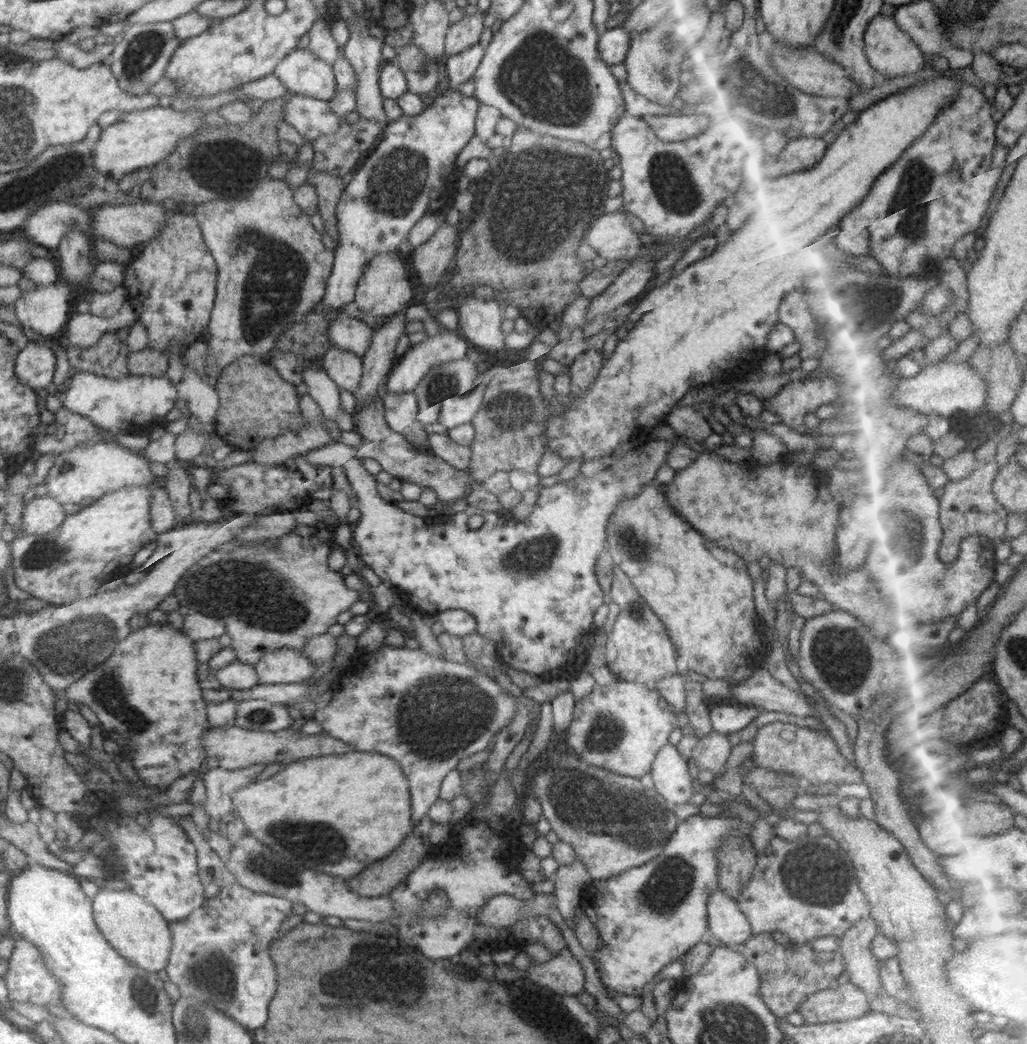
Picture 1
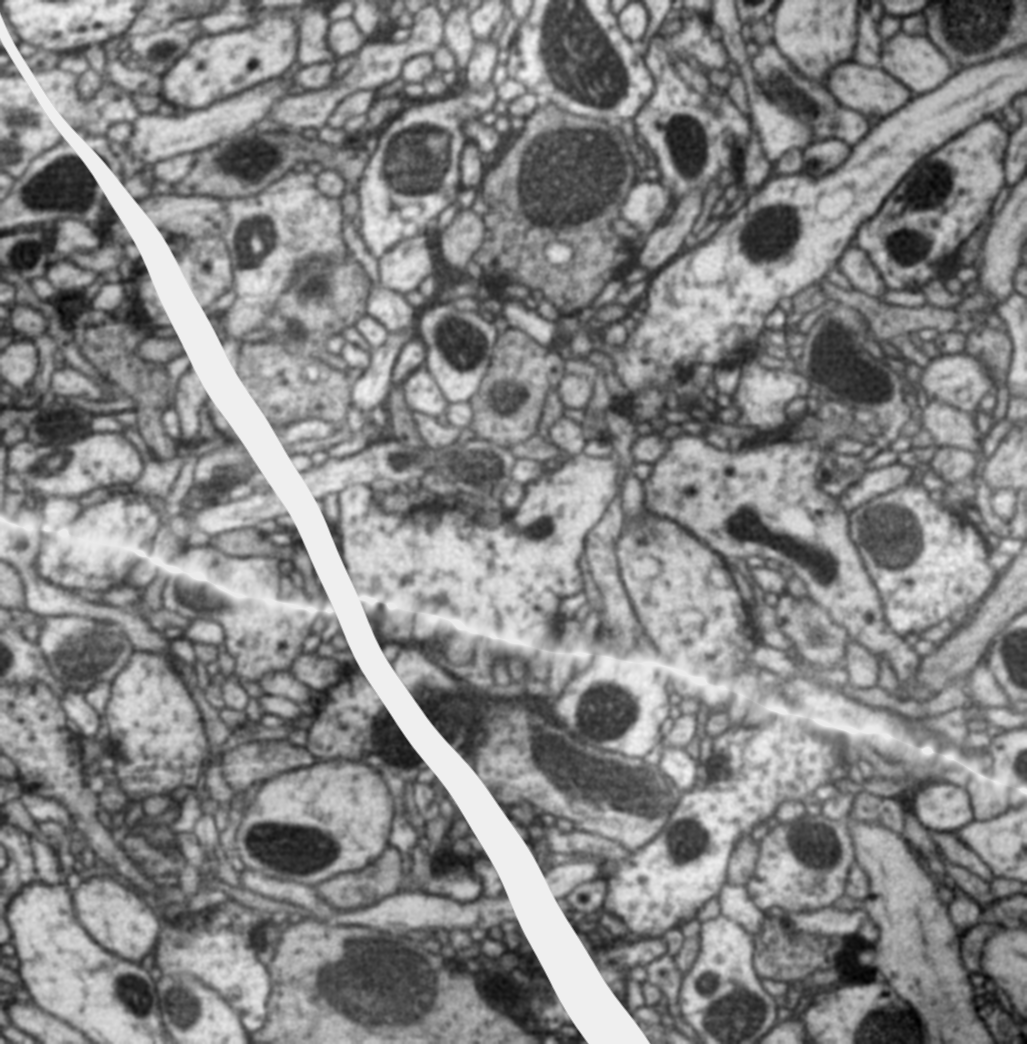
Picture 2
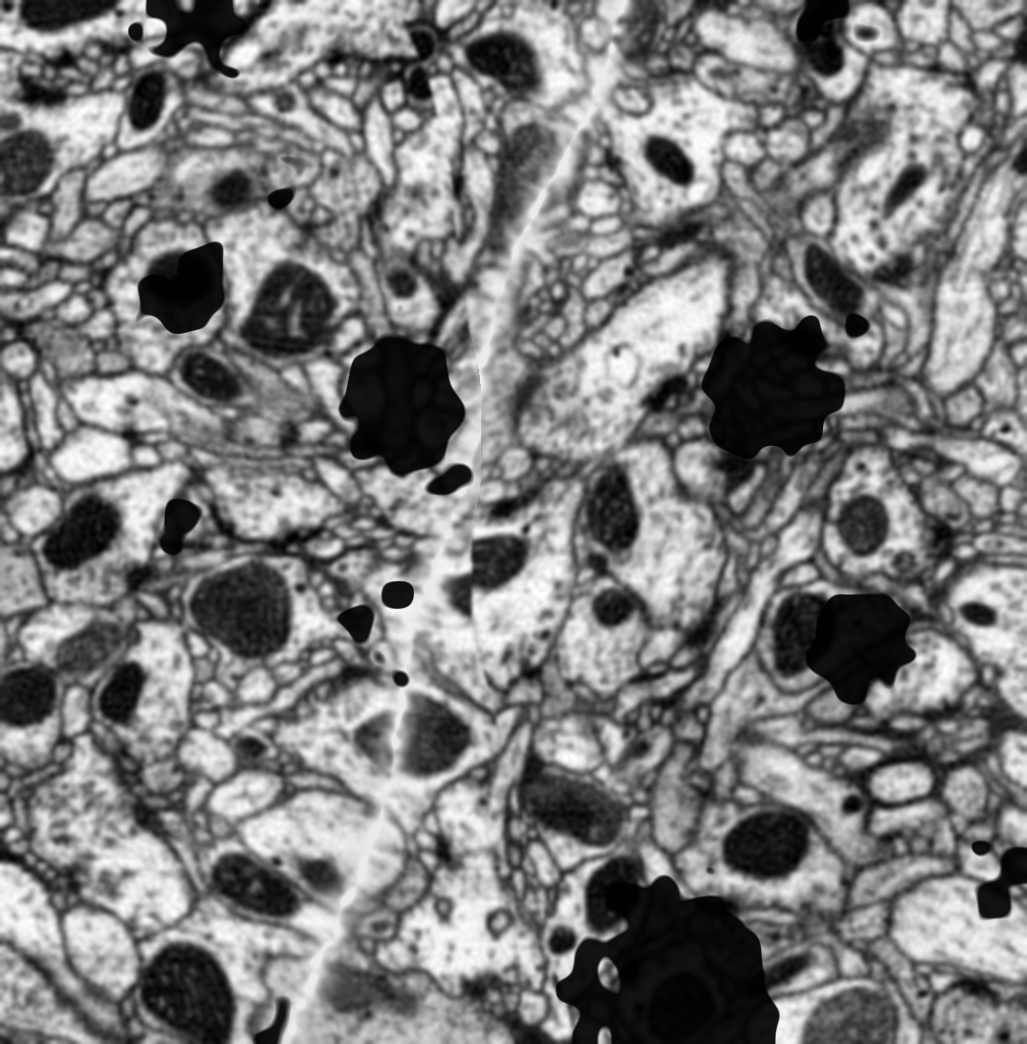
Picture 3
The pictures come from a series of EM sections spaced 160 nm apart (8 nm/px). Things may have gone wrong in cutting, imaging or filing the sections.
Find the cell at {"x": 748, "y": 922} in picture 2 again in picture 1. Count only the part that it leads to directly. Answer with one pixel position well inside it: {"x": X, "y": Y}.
{"x": 727, "y": 923}

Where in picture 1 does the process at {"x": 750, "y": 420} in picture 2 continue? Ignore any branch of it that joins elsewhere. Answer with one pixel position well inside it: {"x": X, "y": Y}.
{"x": 798, "y": 398}

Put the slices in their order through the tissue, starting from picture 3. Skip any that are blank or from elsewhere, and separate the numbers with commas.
3, 1, 2

